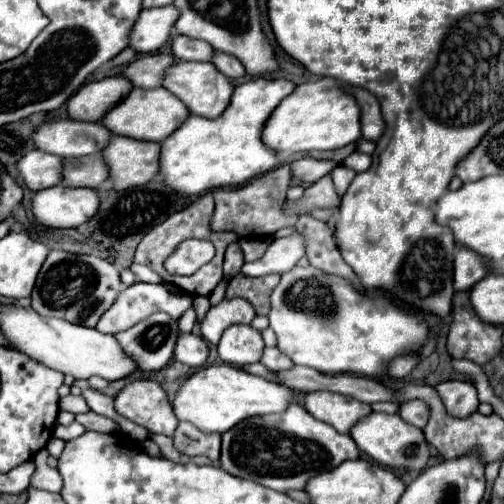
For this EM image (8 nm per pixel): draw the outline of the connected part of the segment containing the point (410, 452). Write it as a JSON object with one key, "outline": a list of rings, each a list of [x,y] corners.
{"outline":[[[372,412],[364,416],[356,426],[350,430],[352,440],[356,446],[366,452],[374,462],[388,466],[388,468],[410,468],[410,470],[422,470],[430,458],[428,442],[416,426],[404,422],[400,414],[384,414],[384,412]]]}

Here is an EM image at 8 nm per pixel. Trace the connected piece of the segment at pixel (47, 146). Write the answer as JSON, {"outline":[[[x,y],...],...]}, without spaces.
{"outline":[[[58,120],[42,124],[36,134],[34,142],[38,150],[74,158],[74,156],[88,156],[98,154],[110,142],[112,132],[100,122],[78,122],[78,120]]]}

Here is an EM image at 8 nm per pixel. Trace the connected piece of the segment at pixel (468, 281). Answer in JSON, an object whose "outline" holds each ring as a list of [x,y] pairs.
{"outline":[[[458,246],[454,260],[454,290],[468,290],[488,274],[488,266],[476,252]]]}

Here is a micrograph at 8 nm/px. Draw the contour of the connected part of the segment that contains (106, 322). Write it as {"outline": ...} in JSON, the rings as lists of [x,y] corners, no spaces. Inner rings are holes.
{"outline":[[[136,282],[128,288],[124,288],[116,302],[100,316],[100,322],[96,324],[96,330],[98,332],[104,332],[104,334],[116,334],[116,332],[122,332],[122,330],[128,330],[130,326],[134,326],[136,322],[148,318],[150,314],[156,314],[156,312],[166,312],[170,314],[172,318],[180,318],[184,310],[188,310],[192,306],[192,294],[172,294],[168,292],[162,284],[146,284],[146,282]]]}

